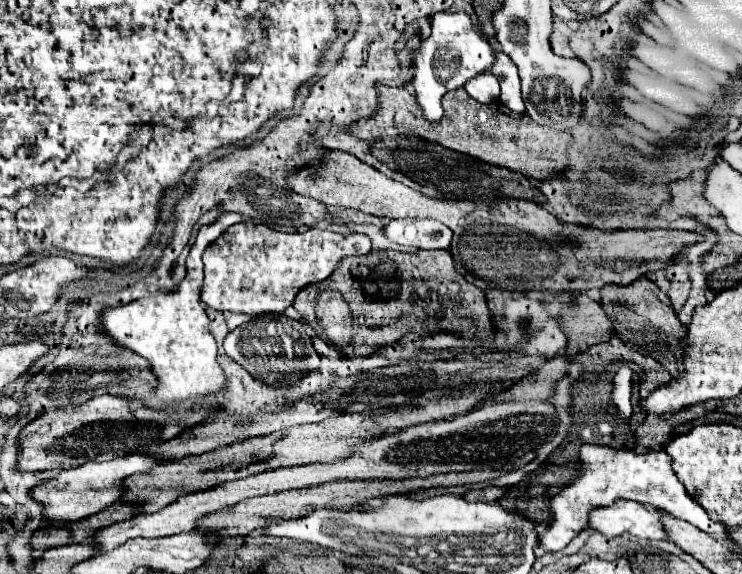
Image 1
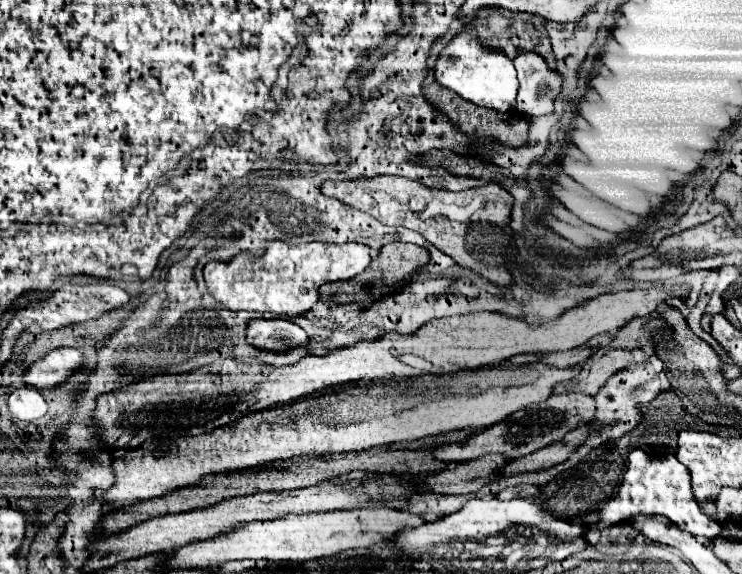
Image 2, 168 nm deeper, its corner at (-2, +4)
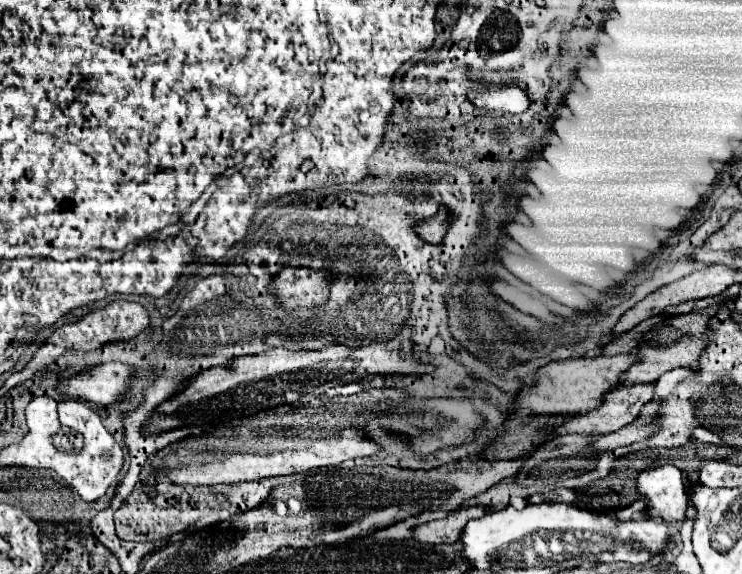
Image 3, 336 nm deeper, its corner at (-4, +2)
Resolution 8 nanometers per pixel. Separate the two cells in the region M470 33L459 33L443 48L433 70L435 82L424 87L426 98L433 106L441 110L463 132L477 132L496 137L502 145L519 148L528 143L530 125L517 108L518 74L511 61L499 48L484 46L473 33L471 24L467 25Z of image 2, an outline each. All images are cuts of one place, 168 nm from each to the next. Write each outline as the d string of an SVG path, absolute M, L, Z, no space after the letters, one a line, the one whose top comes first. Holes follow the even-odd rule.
M471 24L467 25L470 33L459 33L443 48L433 70L436 83L455 91L459 97L476 105L493 109L501 113L517 108L518 74L511 61L499 48L484 46L473 33Z
M436 82L427 85L427 87L425 86L424 90L426 98L429 98L429 102L446 114L450 122L453 122L454 126L463 132L477 132L478 134L487 136L492 135L502 145L506 145L509 148L519 148L528 143L530 125L519 111L495 112L493 109L487 109L486 107L462 99L455 91L451 91L451 89L443 87L440 83Z

